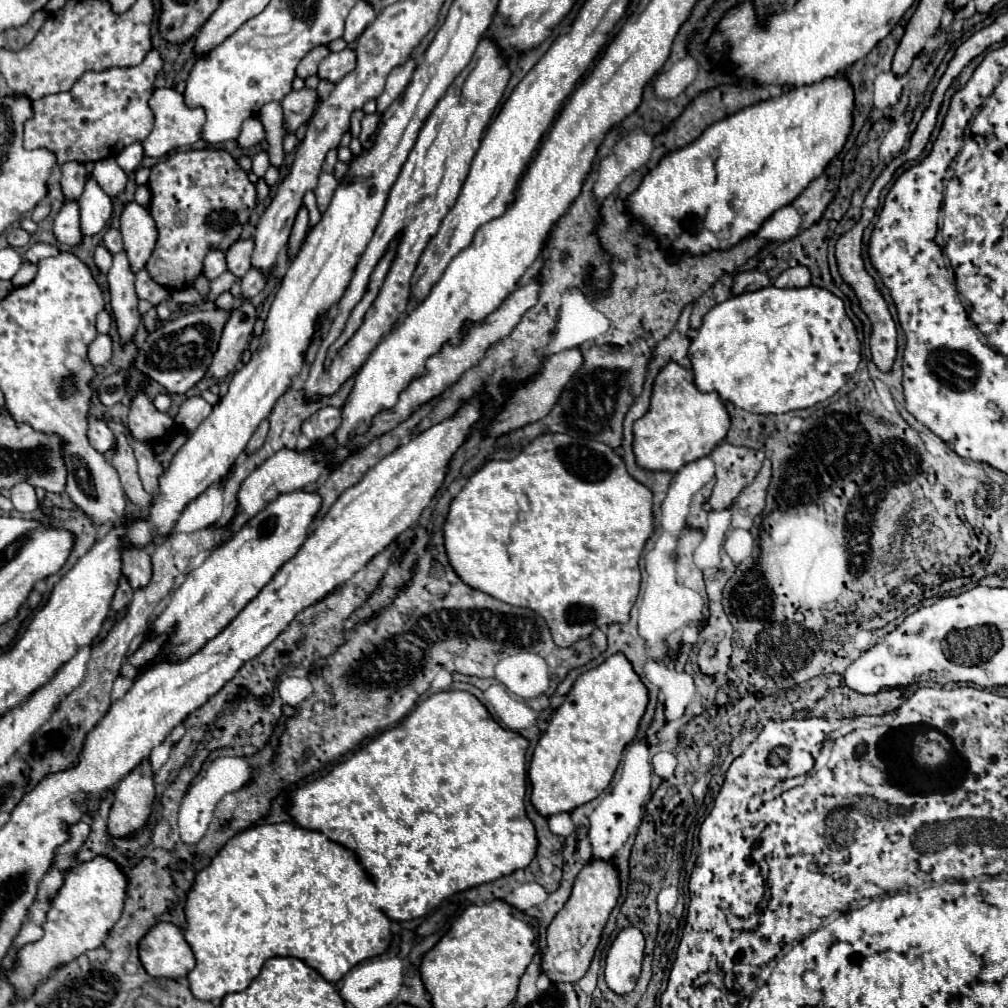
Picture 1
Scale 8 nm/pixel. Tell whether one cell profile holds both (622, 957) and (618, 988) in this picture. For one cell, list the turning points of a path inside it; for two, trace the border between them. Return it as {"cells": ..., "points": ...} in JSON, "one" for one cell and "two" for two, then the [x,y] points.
{"cells":"one","points":[[620,984]]}

